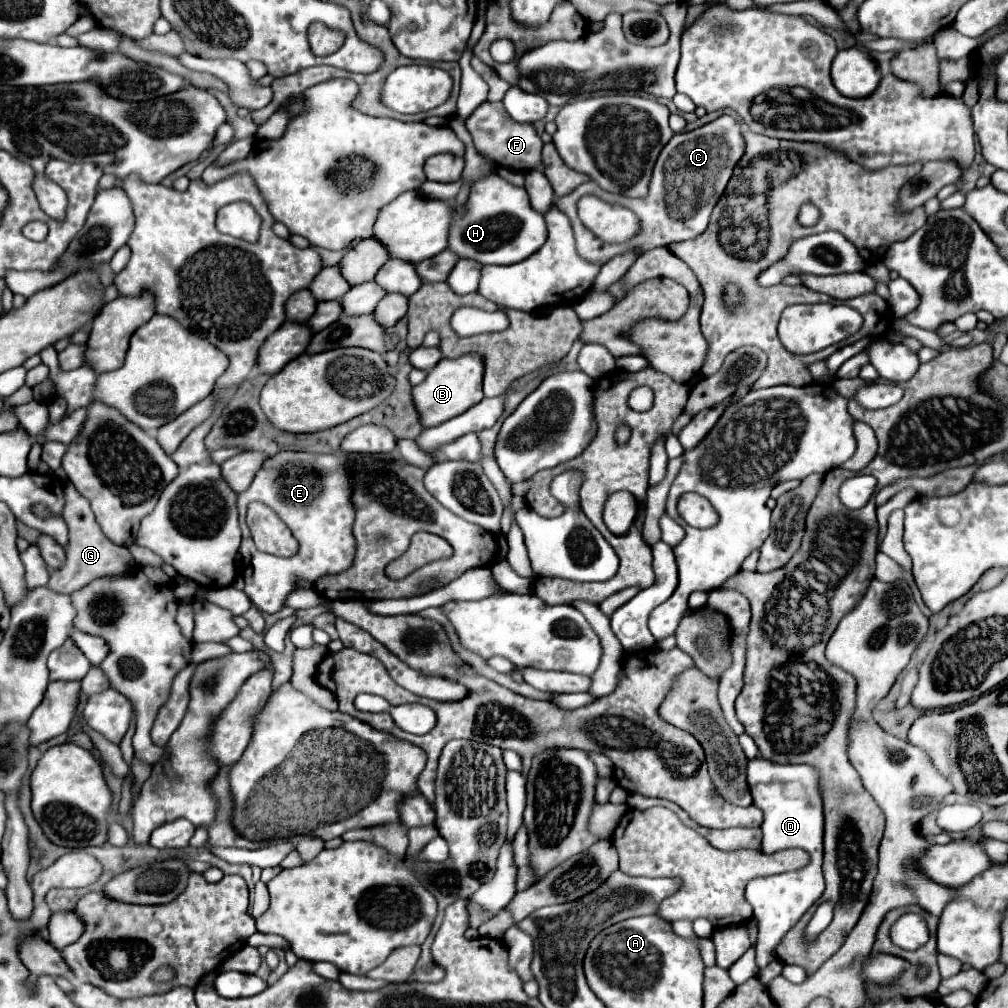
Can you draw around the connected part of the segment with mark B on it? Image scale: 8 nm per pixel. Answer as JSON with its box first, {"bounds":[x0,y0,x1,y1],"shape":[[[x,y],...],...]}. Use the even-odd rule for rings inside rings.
{"bounds":[412,352,484,428],"shape":[[[478,352],[472,354],[464,354],[458,358],[442,358],[426,376],[426,380],[418,386],[414,386],[412,396],[414,396],[414,404],[420,412],[420,420],[426,428],[430,426],[438,426],[462,412],[466,412],[470,406],[478,404],[484,396],[482,396],[482,372],[484,372],[484,364],[482,364],[482,356],[478,356]]]}

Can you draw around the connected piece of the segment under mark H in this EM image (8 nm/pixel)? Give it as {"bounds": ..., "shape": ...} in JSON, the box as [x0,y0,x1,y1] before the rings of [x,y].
{"bounds":[448,174,546,264],"shape":[[[498,174],[474,180],[470,186],[470,196],[460,214],[454,208],[448,250],[458,258],[478,260],[480,264],[516,264],[530,254],[534,254],[546,242],[546,224],[540,212],[534,212],[528,192],[522,186],[514,186],[500,178]]]}

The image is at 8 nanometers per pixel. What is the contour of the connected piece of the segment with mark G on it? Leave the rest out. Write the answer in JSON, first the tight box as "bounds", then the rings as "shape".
{"bounds":[48,482,134,594],"shape":[[[70,482],[64,486],[64,498],[66,498],[66,504],[64,504],[62,516],[70,530],[70,544],[66,548],[66,564],[60,570],[54,570],[50,574],[50,584],[48,584],[48,588],[58,594],[70,594],[70,592],[82,588],[86,582],[90,582],[96,576],[120,574],[134,562],[128,548],[118,548],[118,544],[110,544],[110,540],[106,540],[106,536],[102,536],[102,532],[94,520],[94,514],[88,506],[88,500],[84,496],[80,496]]]}

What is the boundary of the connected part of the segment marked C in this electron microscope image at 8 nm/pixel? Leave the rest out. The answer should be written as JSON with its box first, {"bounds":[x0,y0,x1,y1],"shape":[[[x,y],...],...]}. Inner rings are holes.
{"bounds":[558,114,746,264],"shape":[[[724,114],[724,116],[716,118],[714,122],[700,126],[692,132],[680,132],[680,134],[672,136],[672,140],[662,148],[662,152],[658,156],[658,162],[654,166],[654,174],[650,180],[650,192],[646,198],[624,198],[624,196],[608,194],[608,192],[600,190],[600,186],[592,180],[586,184],[580,184],[574,192],[570,192],[568,196],[562,196],[558,200],[558,208],[562,208],[562,212],[566,212],[566,216],[572,222],[578,254],[590,262],[604,264],[610,258],[614,258],[626,250],[632,250],[632,248],[646,252],[656,246],[668,246],[672,242],[696,238],[698,234],[702,234],[706,230],[712,208],[716,206],[728,180],[732,178],[732,172],[734,172],[738,160],[744,156],[744,148],[746,148],[746,142],[742,136],[740,122],[734,116]],[[586,194],[598,196],[610,204],[622,204],[624,208],[630,208],[640,218],[640,224],[642,224],[638,236],[634,236],[634,240],[628,240],[622,244],[606,244],[606,242],[598,240],[598,236],[594,236],[588,228],[584,228],[580,224],[578,214],[576,214],[576,204]]]}

